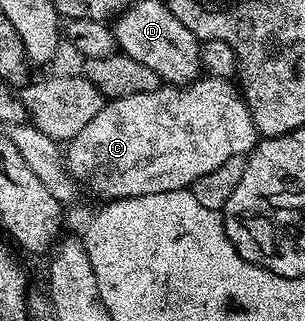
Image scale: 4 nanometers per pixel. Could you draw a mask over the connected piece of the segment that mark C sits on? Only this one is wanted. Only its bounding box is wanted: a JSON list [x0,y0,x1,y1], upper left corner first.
[65,78,256,202]

